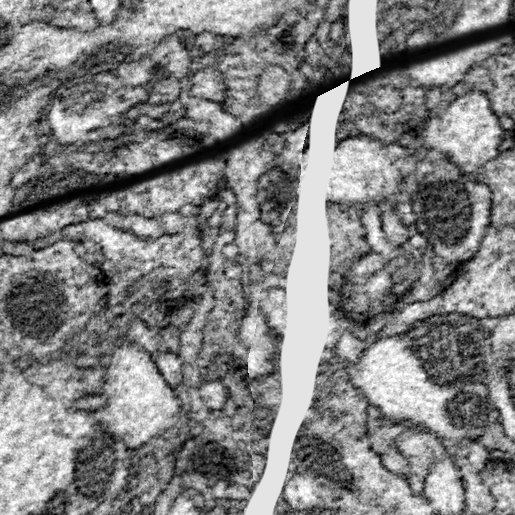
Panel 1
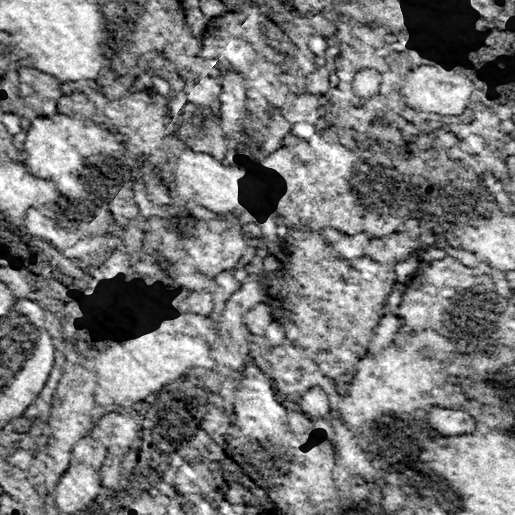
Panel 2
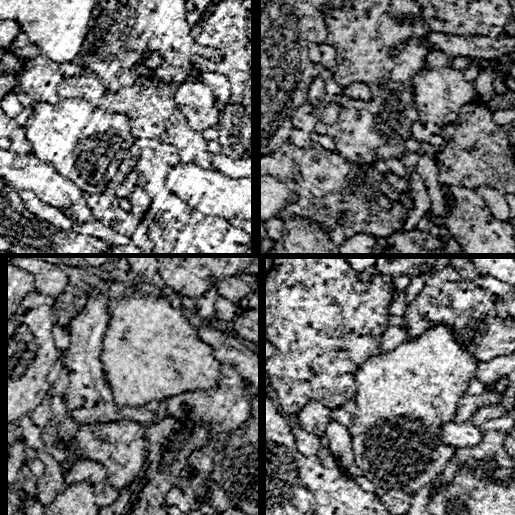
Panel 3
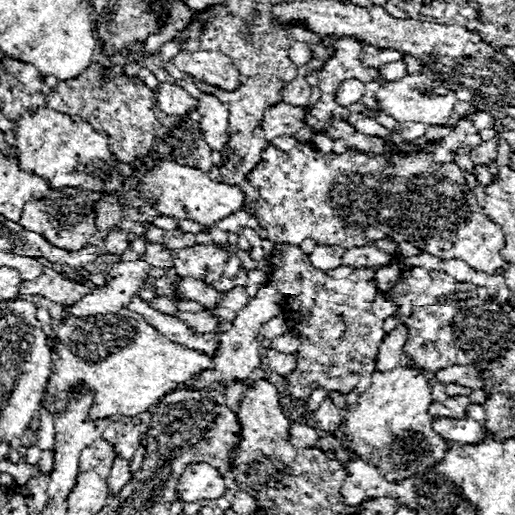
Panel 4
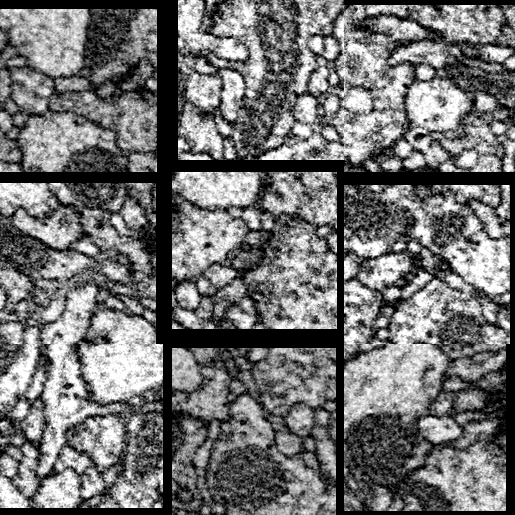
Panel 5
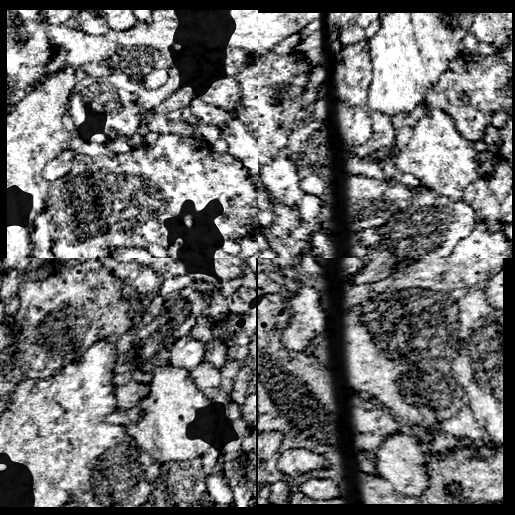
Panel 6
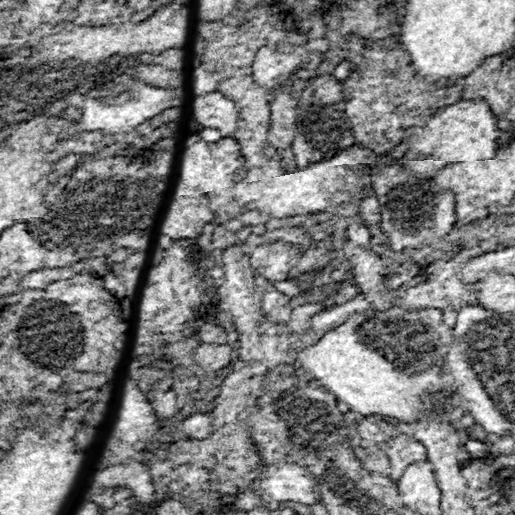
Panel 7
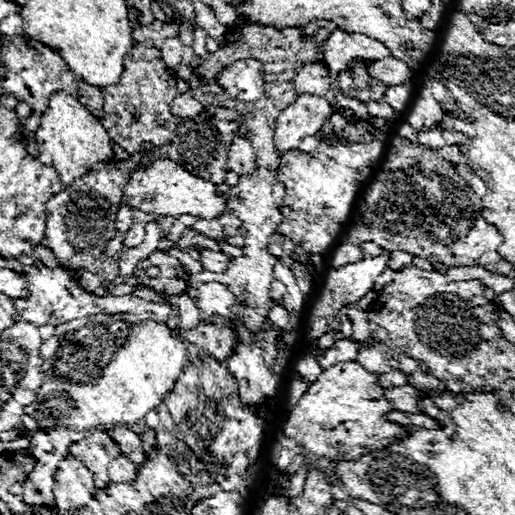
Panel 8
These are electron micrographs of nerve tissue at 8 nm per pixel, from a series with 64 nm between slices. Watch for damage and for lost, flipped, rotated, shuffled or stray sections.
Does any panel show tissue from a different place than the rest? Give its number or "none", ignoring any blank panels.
none

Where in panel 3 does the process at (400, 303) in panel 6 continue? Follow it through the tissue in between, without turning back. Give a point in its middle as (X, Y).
(151, 352)

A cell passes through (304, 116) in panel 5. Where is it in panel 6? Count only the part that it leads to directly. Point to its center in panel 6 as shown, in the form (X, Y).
(242, 146)

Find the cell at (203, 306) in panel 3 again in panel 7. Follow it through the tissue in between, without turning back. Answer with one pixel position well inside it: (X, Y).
(299, 320)

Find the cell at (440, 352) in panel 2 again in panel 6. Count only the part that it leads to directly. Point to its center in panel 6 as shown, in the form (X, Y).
(175, 425)

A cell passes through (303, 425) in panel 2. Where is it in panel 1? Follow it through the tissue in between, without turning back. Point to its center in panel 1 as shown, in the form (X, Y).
(211, 395)

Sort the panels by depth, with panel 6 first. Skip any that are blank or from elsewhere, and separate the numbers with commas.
6, 1, 8, 7, 4, 2, 5, 3

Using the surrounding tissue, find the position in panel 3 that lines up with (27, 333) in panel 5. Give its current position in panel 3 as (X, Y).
(52, 321)

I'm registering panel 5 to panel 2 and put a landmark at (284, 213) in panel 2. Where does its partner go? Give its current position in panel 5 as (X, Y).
(271, 208)

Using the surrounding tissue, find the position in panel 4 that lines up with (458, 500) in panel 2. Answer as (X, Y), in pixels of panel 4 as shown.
(477, 510)

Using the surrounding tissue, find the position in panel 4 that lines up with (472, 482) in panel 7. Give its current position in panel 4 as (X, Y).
(37, 488)

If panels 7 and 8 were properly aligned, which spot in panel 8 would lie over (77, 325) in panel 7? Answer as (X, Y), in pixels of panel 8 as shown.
(419, 316)

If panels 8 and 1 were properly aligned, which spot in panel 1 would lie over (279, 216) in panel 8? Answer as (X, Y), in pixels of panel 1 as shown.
(224, 170)

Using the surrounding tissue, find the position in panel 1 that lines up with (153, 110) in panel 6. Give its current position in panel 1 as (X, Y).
(141, 105)

